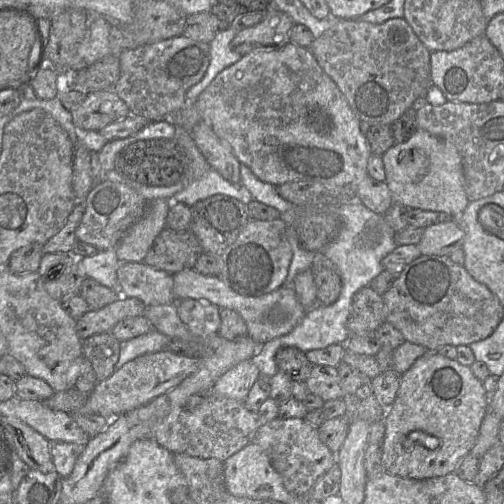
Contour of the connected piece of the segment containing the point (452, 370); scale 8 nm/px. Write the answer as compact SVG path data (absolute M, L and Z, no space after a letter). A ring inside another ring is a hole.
M436 351L426 352L400 376L395 401L386 411L381 456L384 472L410 479L434 478L455 473L460 462L475 444L481 423L489 411L489 401L490 396L484 389L483 381L473 374L469 366L460 364L456 359L444 357ZM429 435L438 437L438 448L434 450L424 448L425 437Z

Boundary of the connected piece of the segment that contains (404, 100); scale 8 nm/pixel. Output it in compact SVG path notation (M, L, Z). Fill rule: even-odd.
M404 18L372 24L359 19L340 19L309 48L324 72L335 82L352 111L369 125L392 125L407 110L424 98L431 86L431 52L419 40Z

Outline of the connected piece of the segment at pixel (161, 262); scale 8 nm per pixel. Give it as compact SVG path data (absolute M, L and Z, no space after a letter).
M165 227L155 238L143 262L173 275L194 268L202 253L199 240L190 230L176 232Z

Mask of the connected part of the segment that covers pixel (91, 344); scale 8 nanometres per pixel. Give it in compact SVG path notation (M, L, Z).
M111 332L92 335L82 340L82 354L95 371L97 381L104 381L115 372L120 341Z

